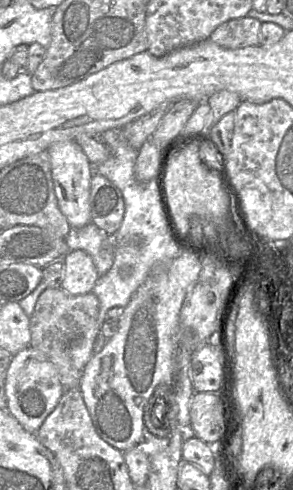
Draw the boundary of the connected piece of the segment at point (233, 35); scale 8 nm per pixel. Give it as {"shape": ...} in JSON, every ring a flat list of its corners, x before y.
{"shape":[[255,18,232,19,219,25,209,40,226,49,240,49,258,45,262,22]]}

